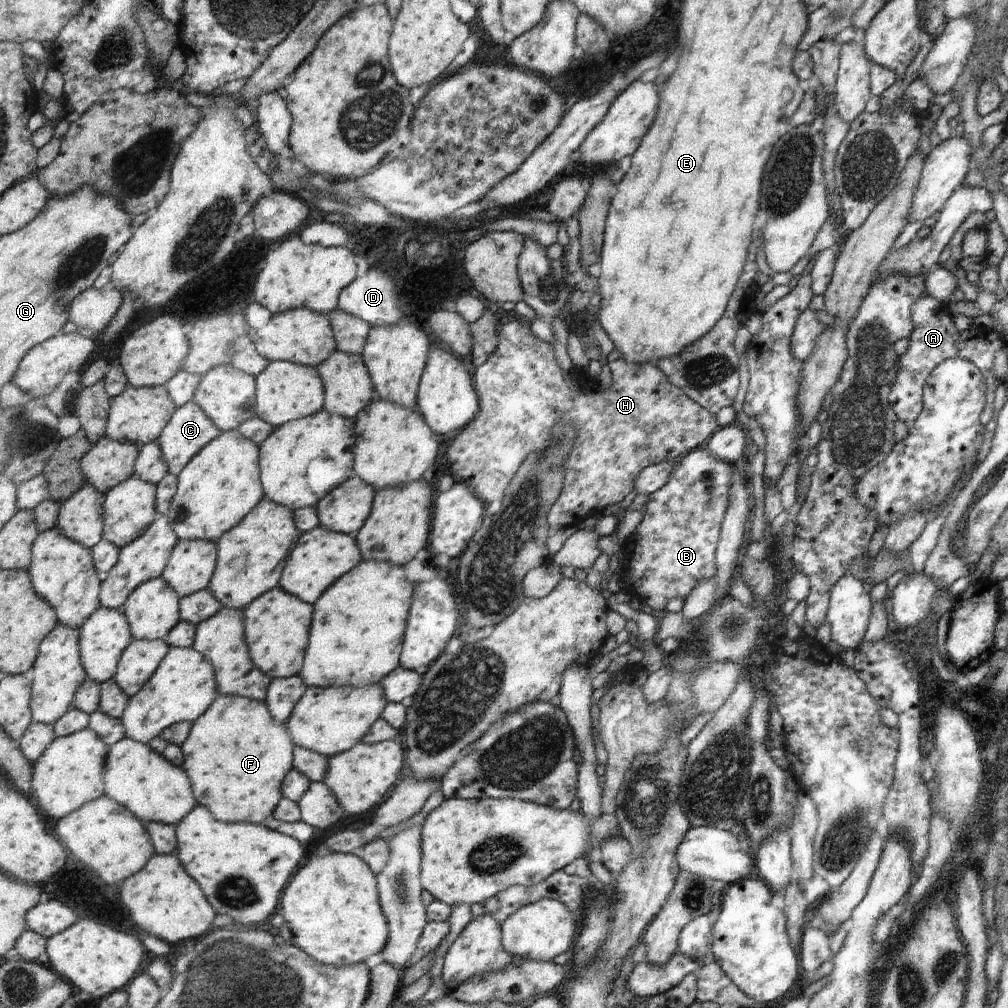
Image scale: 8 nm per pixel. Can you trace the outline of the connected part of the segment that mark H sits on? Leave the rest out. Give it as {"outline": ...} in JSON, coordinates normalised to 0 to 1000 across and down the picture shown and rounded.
{"outline":[[[525,318],[504,319],[497,324],[494,333],[493,349],[484,353],[470,369],[477,407],[473,415],[449,436],[445,444],[445,458],[453,475],[467,480],[481,500],[487,500],[491,496],[498,497],[519,458],[527,450],[537,450],[543,446],[551,421],[554,421],[555,417],[563,417],[564,421],[568,421],[572,425],[572,437],[559,466],[558,490],[546,508],[547,530],[557,524],[574,522],[578,516],[592,513],[604,502],[616,500],[628,488],[630,476],[642,463],[660,456],[673,456],[688,446],[698,444],[697,438],[709,429],[707,410],[701,409],[697,402],[682,393],[682,390],[668,381],[662,371],[649,360],[626,361],[609,345],[603,355],[607,370],[607,382],[604,387],[598,387],[593,383],[593,379],[591,382],[580,375],[574,376],[581,367],[572,365],[567,367],[572,374],[568,379],[570,383],[574,383],[568,385],[559,373],[559,365],[553,359],[549,341],[531,335]]]}

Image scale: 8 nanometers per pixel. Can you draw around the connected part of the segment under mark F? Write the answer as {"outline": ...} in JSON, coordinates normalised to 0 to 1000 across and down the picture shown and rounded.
{"outline":[[[216,689],[213,696],[191,719],[188,732],[181,738],[184,749],[182,762],[189,772],[196,798],[204,800],[213,813],[224,816],[260,817],[282,791],[282,773],[292,762],[292,744],[295,739],[288,724],[269,708],[264,696],[235,689]]]}

